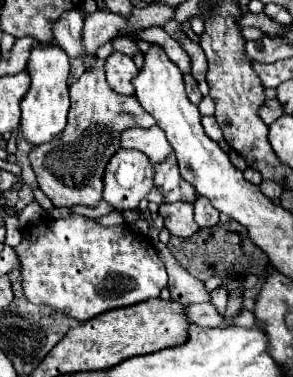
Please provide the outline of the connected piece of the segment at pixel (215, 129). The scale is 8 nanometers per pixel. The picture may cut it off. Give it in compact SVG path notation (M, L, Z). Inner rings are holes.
M211 116L211 118L203 118L203 128L205 128L205 134L215 140L215 142L221 142L223 140L223 134L221 134L221 128L217 126L217 120Z

